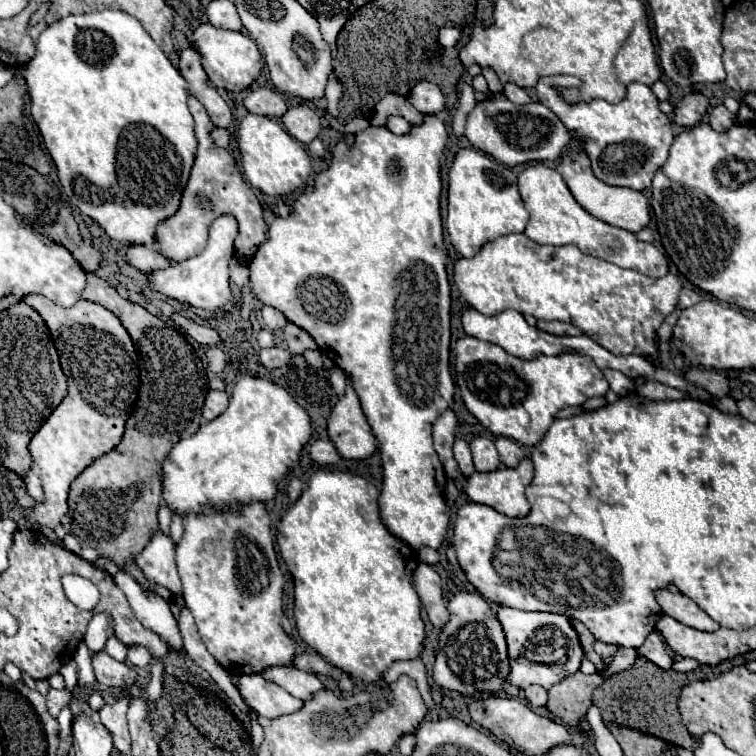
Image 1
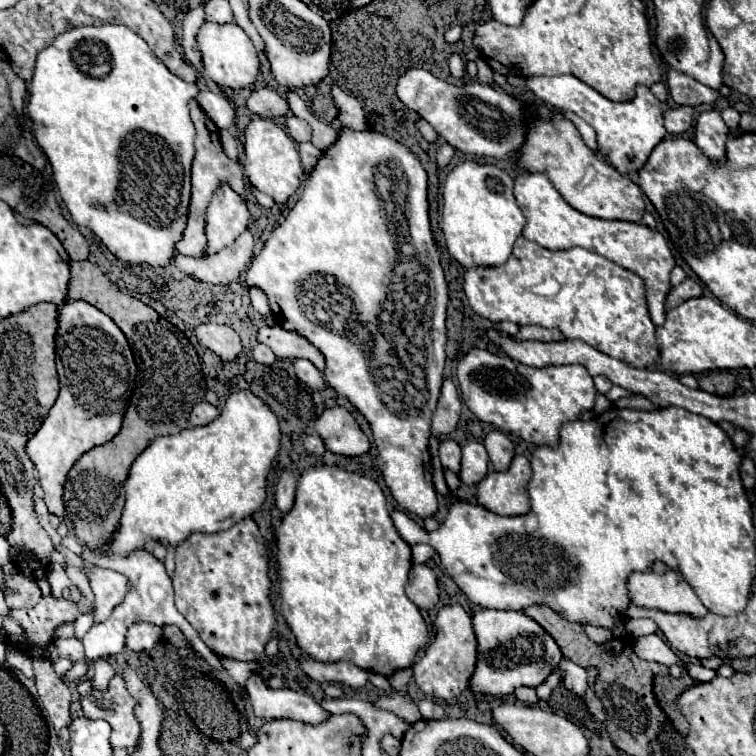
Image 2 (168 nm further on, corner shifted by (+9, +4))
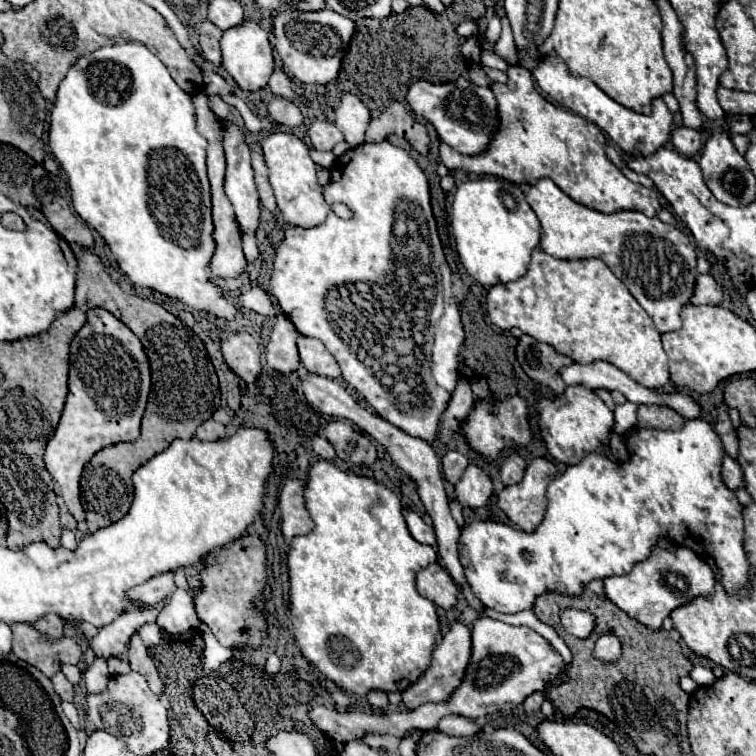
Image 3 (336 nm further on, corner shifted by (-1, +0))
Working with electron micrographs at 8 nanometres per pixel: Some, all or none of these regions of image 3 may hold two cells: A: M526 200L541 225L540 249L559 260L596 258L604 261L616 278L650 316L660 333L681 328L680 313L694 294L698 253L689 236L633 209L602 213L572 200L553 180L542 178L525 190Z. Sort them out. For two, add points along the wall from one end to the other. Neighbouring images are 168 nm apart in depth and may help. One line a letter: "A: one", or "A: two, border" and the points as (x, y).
A: one

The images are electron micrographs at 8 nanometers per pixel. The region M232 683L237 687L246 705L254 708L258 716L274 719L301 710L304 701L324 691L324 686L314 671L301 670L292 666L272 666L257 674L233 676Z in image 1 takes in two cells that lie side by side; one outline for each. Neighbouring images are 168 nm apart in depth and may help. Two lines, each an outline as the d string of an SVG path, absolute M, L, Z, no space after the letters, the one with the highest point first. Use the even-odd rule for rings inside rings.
M272 666L260 673L268 682L277 684L295 698L307 701L324 691L324 686L314 671L301 670L292 666Z
M260 673L233 676L232 683L237 687L246 705L254 708L258 716L274 719L301 710L304 701L283 690L277 684L263 679Z

